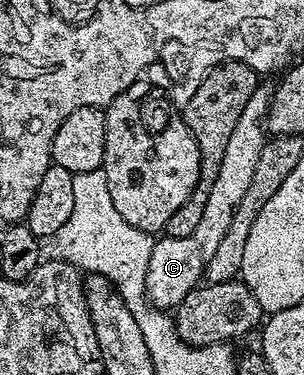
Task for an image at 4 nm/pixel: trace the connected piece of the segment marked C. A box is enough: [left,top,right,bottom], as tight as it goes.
[145,83,273,310]

